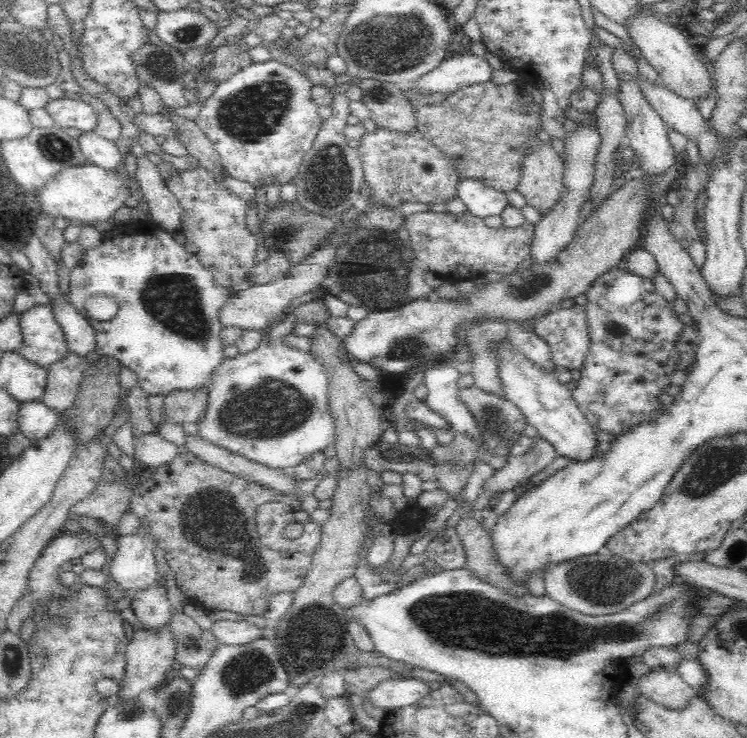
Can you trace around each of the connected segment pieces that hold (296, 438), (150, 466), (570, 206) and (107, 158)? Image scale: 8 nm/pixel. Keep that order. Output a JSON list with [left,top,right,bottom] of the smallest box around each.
[[197,309,335,471],[134,431,178,472],[529,125,602,264],[77,131,124,174]]

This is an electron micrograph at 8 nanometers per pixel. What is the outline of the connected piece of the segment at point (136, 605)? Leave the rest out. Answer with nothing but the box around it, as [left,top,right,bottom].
[131,584,172,632]

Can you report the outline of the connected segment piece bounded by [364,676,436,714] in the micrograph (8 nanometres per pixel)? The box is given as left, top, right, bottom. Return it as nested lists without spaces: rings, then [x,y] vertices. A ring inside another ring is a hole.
[[[392,676],[379,682],[364,694],[367,695],[367,700],[373,706],[381,706],[385,709],[384,714],[389,714],[390,711],[394,711],[396,708],[410,706],[418,702],[434,687],[436,686],[420,679],[400,679],[399,676]]]

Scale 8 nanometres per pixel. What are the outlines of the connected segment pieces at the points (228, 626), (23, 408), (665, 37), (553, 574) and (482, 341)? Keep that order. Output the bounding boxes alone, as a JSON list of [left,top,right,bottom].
[[211,620,264,645],[19,400,58,441],[625,12,714,104],[541,552,656,616],[467,321,508,398]]

